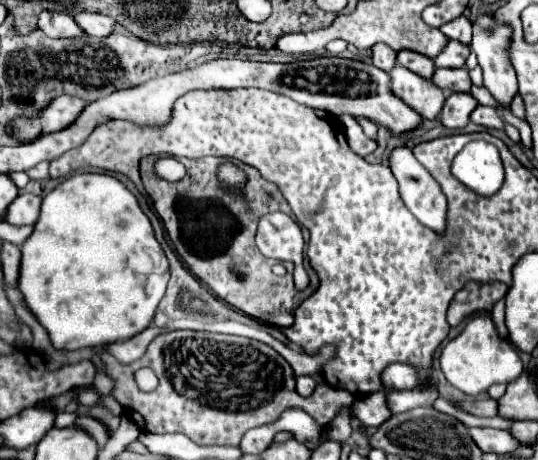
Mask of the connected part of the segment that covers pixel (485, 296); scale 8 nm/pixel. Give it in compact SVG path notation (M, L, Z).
M466 282L466 286L452 298L446 320L450 326L458 326L466 316L474 312L490 312L496 300L504 298L508 286L502 282L482 284L482 282Z

